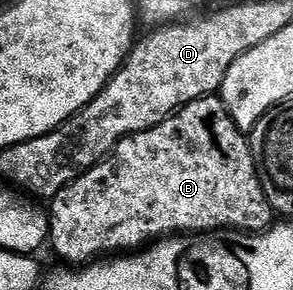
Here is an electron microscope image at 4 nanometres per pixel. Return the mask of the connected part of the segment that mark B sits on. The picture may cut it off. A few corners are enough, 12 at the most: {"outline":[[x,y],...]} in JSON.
{"outline":[[216,94],[48,204],[65,265],[275,222]]}

